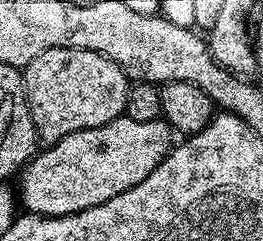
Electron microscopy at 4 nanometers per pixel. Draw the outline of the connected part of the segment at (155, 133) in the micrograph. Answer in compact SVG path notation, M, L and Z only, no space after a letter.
M121 117L101 127L75 131L62 137L62 141L45 146L20 172L19 202L25 212L34 215L69 215L82 209L90 209L94 205L102 205L110 201L110 197L118 197L118 193L150 177L150 173L167 157L173 146L174 132L163 118L154 121L130 121Z

